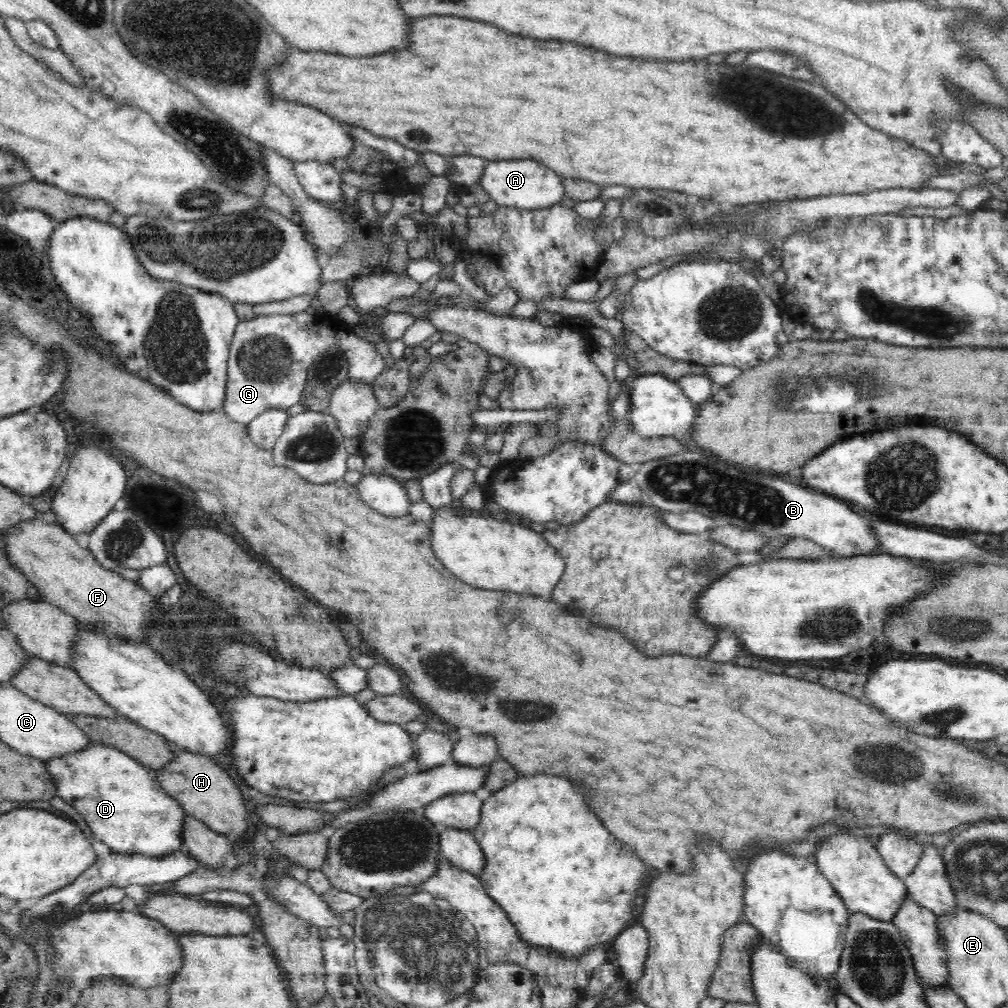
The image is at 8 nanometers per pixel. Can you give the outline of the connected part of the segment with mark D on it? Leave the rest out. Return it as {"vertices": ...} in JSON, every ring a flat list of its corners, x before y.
{"vertices":[[90,743,80,752,54,758,46,763,48,773,56,785,57,796,82,814,92,833,113,851,122,854,157,857,180,850,186,813,180,803,168,795,157,782,152,769,144,767,120,749,100,743]]}

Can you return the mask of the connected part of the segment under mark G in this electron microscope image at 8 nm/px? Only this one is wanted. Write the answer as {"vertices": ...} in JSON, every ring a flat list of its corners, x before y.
{"vertices":[[306,311,294,314,271,314,256,316,252,320,244,320,244,322,239,321,230,344,229,359,227,360,227,389,223,411,230,420,247,425,261,412,269,409,287,410,290,407,295,407,302,400,307,372,315,357,332,347,341,347,348,355,351,378,359,378,361,382,372,385,374,378,388,368,384,363,384,358,376,351,374,345,368,340,359,338,343,321,337,323,322,312,313,315,306,313]]}

